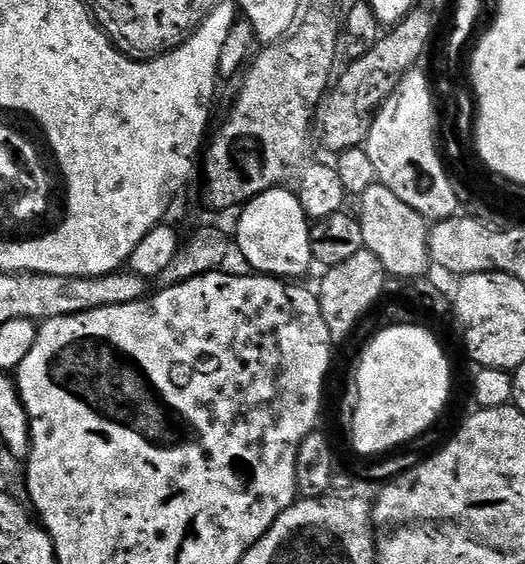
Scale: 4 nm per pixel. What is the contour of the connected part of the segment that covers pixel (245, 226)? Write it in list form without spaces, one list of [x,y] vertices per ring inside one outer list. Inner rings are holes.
[[[281,186],[279,188],[271,188],[268,192],[264,192],[261,196],[256,196],[254,199],[249,200],[247,204],[243,205],[242,212],[244,212],[244,220],[240,220],[236,224],[236,240],[234,236],[234,244],[244,255],[244,260],[249,264],[251,271],[256,274],[263,274],[265,276],[275,276],[277,278],[300,278],[296,276],[304,276],[308,272],[308,267],[313,267],[314,261],[312,259],[312,251],[310,250],[310,221],[308,215],[302,210],[300,205],[299,195],[295,191],[287,192],[287,187]]]

